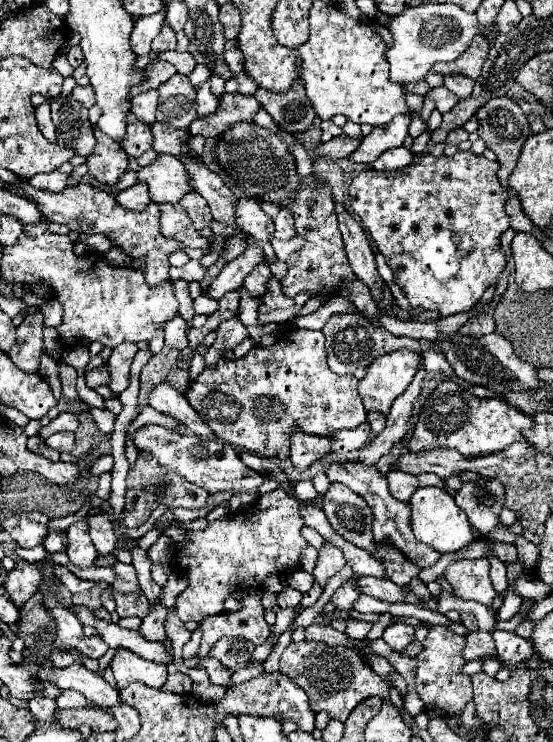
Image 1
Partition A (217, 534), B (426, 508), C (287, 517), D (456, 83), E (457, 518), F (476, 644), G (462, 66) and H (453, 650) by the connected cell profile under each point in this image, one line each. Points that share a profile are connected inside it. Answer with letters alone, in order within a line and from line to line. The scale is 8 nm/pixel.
A C
B E
D
F
G
H

